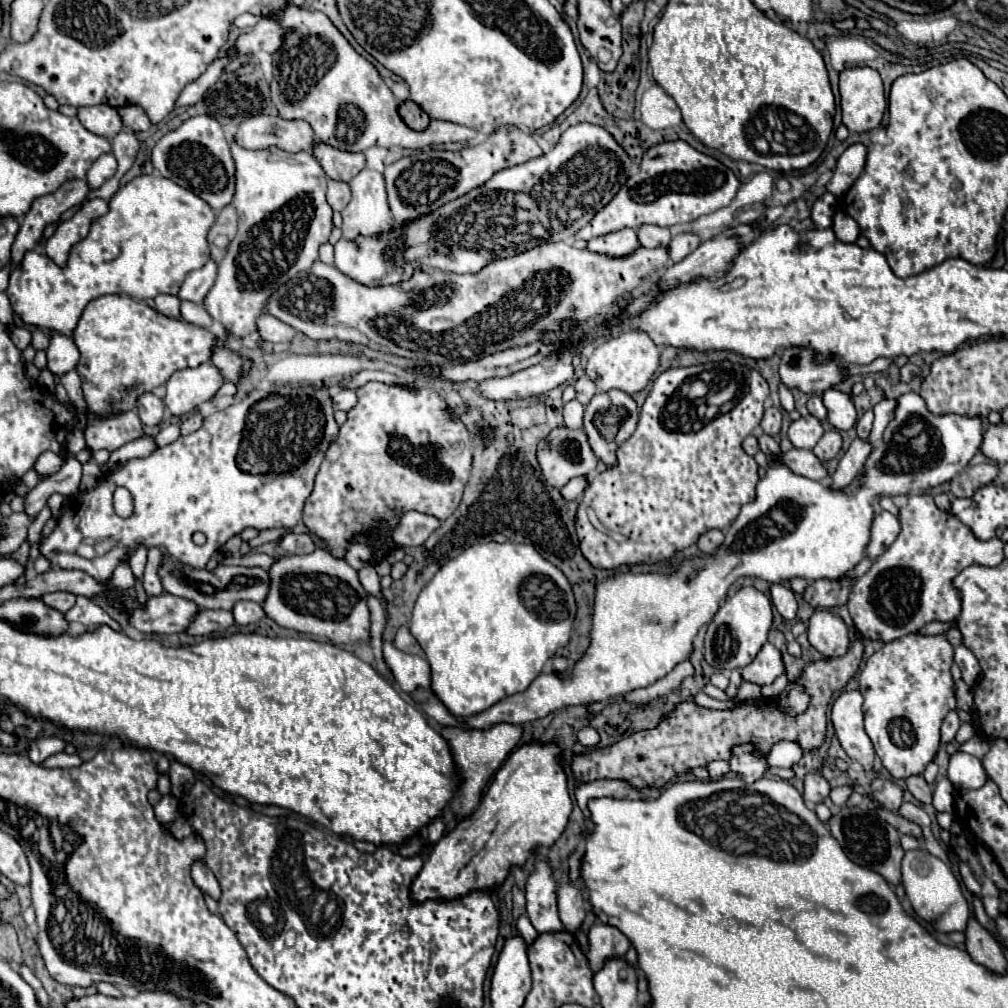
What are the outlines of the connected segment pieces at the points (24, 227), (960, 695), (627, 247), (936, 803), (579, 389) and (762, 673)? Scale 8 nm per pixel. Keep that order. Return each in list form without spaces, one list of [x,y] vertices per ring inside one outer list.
[[[72,179],[72,181],[66,181],[58,191],[38,197],[32,203],[30,211],[20,221],[20,231],[12,245],[10,265],[16,267],[20,263],[20,259],[24,257],[24,253],[32,251],[38,245],[38,241],[42,239],[44,227],[58,221],[60,215],[64,211],[68,211],[70,207],[80,205],[86,199],[86,195],[88,195],[86,181]]]
[[[964,681],[956,683],[956,699],[958,699],[958,709],[972,711],[972,693]]]
[[[620,229],[620,231],[608,233],[608,235],[590,239],[588,249],[594,251],[594,253],[602,253],[602,255],[620,259],[620,257],[630,255],[632,251],[640,249],[640,243],[638,243],[634,229]]]
[[[947,776],[937,783],[933,792],[932,801],[932,804],[937,812],[953,813],[955,811],[953,792],[954,788]]]
[[[588,375],[578,377],[576,383],[574,383],[574,389],[576,389],[576,399],[582,405],[586,405],[594,397],[594,393],[596,393],[596,385],[592,383],[592,379],[588,379]]]
[[[764,643],[756,659],[742,669],[742,679],[758,685],[770,685],[780,673],[784,673],[784,659],[778,647],[772,643]]]

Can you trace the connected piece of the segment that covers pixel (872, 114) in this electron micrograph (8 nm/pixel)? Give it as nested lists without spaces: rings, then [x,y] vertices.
[[[848,67],[840,73],[842,123],[854,131],[870,131],[880,125],[886,111],[880,73],[872,67]]]

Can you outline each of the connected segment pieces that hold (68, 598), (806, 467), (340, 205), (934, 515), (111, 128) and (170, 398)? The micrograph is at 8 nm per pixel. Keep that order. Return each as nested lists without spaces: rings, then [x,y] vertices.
[[[60,591],[42,595],[40,599],[42,599],[48,607],[52,607],[52,609],[56,609],[56,611],[60,611],[60,613],[66,613],[66,611],[76,603],[76,595],[72,595],[72,593],[60,593]]]
[[[790,449],[788,453],[784,453],[784,463],[798,475],[804,475],[808,479],[814,481],[824,481],[830,477],[826,465],[816,459],[816,455],[812,451],[804,451],[804,449]]]
[[[328,181],[328,205],[334,211],[342,211],[350,203],[350,187],[342,181]]]
[[[912,495],[908,499],[908,505],[900,509],[900,523],[902,531],[898,539],[878,557],[878,561],[870,567],[870,571],[860,577],[850,591],[848,597],[848,611],[854,619],[856,629],[864,635],[864,639],[870,641],[894,641],[898,637],[904,637],[908,633],[916,633],[922,625],[930,621],[942,621],[952,623],[960,615],[960,595],[952,585],[952,579],[970,565],[984,565],[984,567],[996,567],[1002,559],[1002,547],[1004,543],[1000,539],[988,539],[980,541],[972,535],[972,531],[960,523],[952,513],[940,511],[932,499],[932,495]]]
[[[94,105],[94,107],[78,107],[78,119],[80,123],[102,137],[112,137],[114,133],[122,131],[122,119],[118,115],[118,111],[110,105]]]
[[[202,363],[194,369],[180,369],[172,373],[166,383],[164,403],[174,415],[194,411],[200,403],[210,401],[222,387],[224,377],[214,363]]]

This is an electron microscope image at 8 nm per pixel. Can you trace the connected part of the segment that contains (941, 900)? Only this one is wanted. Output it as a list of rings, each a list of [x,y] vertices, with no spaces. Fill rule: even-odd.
[[[926,849],[908,851],[902,861],[902,885],[906,889],[906,895],[916,911],[918,917],[932,923],[936,931],[950,933],[950,931],[964,931],[966,923],[970,919],[970,907],[968,901],[962,895],[960,883],[956,881],[950,867],[940,861],[938,857],[930,855]]]

